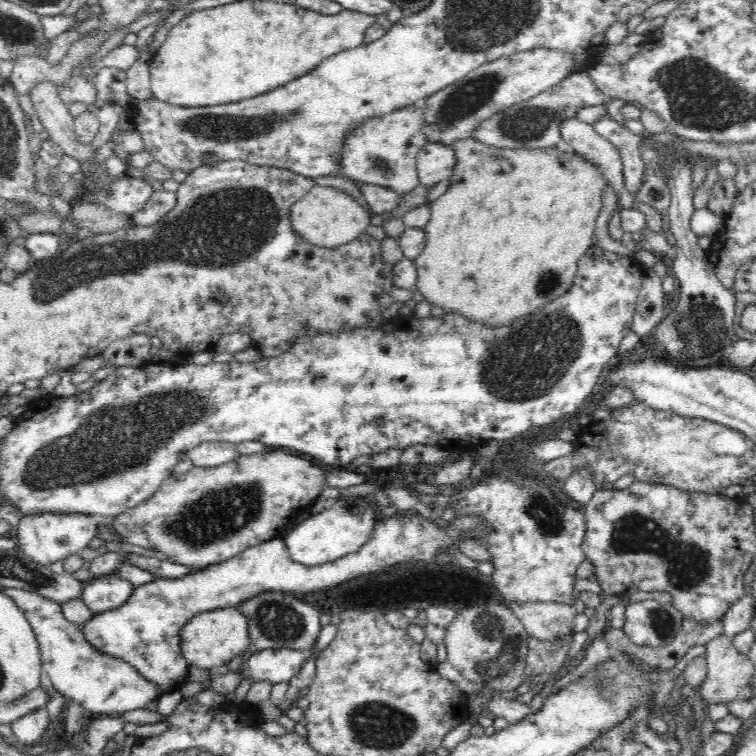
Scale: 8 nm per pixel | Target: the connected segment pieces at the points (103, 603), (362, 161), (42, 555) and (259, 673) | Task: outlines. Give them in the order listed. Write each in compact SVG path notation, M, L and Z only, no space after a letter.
M117 574L94 577L86 582L80 598L93 614L114 610L132 596L134 585Z
M424 100L414 104L403 106L393 113L383 114L381 117L364 119L343 140L343 147L339 154L341 174L347 176L357 184L375 184L390 188L400 195L412 192L419 185L417 173L417 156L420 149L427 143L426 134L422 131L424 126Z
M51 514L27 515L20 520L16 532L16 546L36 564L47 566L52 562L64 560L73 554L81 554L93 538L98 537L99 519L84 514Z
M266 649L258 650L243 662L240 676L245 676L251 684L268 681L275 685L289 682L290 678L300 672L302 664L312 656L312 649Z

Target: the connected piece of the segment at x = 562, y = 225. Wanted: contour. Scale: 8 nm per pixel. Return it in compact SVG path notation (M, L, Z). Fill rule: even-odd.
M462 139L454 141L451 146L455 150L456 166L450 178L448 190L431 202L431 215L427 225L423 228L426 234L424 252L414 260L417 269L416 288L422 294L424 301L432 305L433 310L440 308L446 313L464 316L474 322L482 322L486 326L510 326L514 320L530 314L536 308L543 308L548 302L560 298L570 290L575 278L580 258L586 254L594 243L594 223L602 208L602 192L609 185L607 178L593 163L588 162L572 148L496 148L488 146L476 139Z

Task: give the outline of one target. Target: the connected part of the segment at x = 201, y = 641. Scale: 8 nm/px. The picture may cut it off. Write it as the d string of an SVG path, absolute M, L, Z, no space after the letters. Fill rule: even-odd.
M236 607L216 609L192 616L180 632L180 648L189 666L212 670L242 655L250 646L248 619Z

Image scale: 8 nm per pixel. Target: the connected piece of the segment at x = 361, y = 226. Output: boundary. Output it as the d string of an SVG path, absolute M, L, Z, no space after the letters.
M314 186L291 206L292 229L306 244L321 248L338 248L359 238L371 223L370 211L354 197L332 186Z

